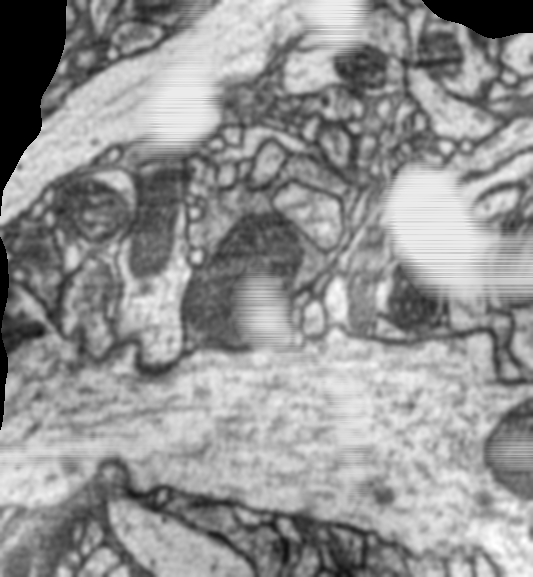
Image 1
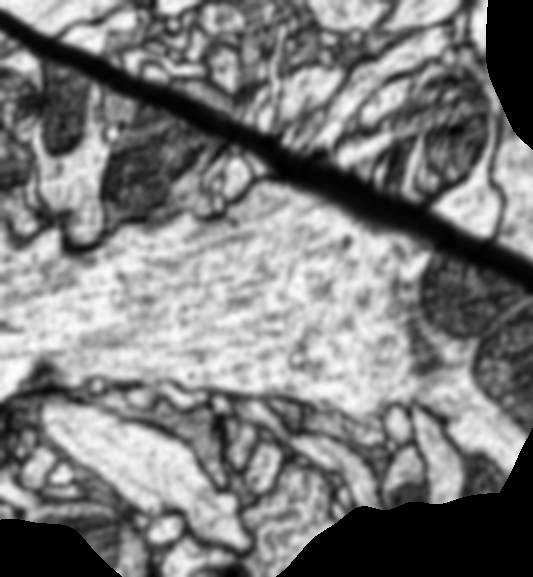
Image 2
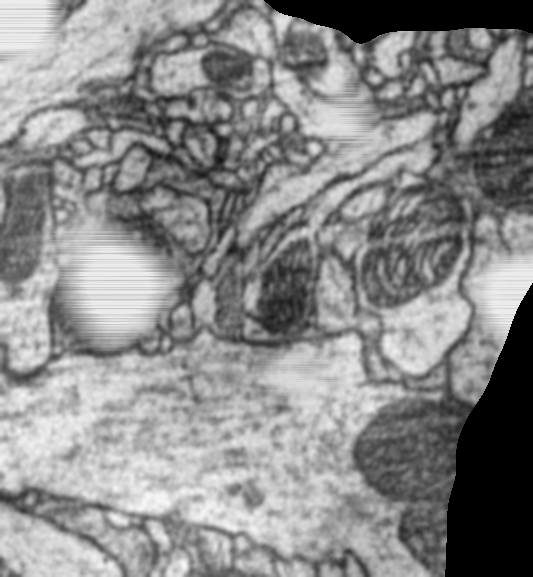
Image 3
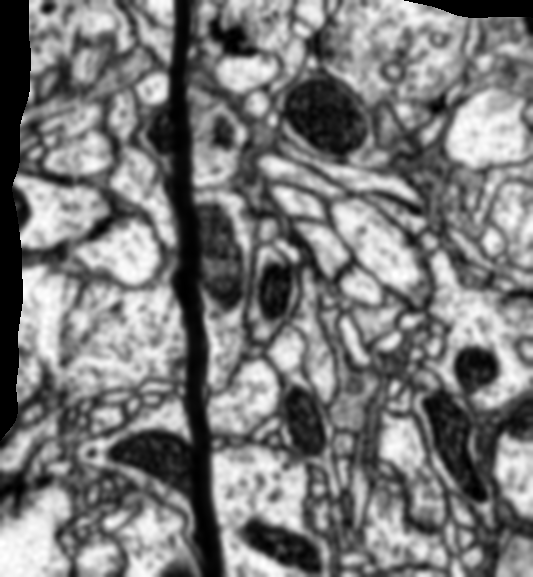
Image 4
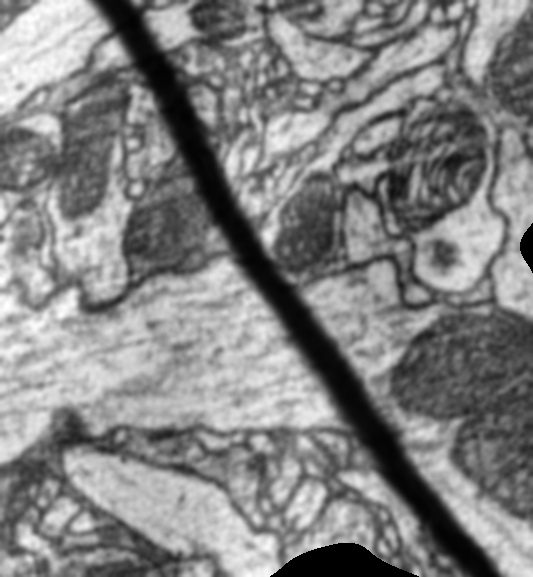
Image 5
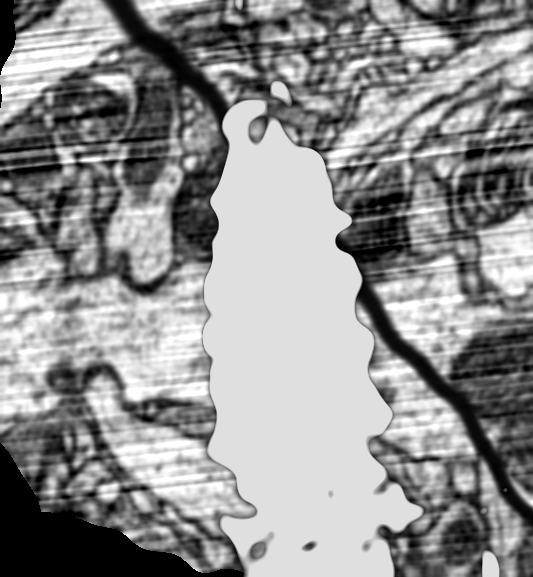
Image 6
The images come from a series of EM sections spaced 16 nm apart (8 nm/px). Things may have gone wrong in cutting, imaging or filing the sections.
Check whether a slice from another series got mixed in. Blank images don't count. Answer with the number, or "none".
4

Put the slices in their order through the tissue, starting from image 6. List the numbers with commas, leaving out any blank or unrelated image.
6, 3, 1, 5, 2

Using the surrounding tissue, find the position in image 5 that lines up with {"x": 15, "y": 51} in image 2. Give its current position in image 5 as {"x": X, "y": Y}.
{"x": 33, "y": 112}

